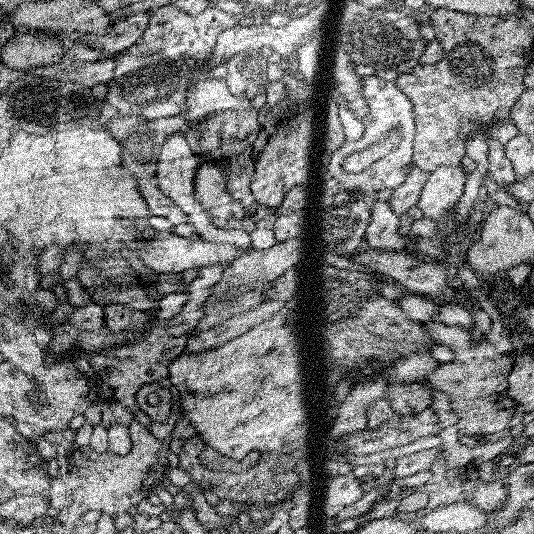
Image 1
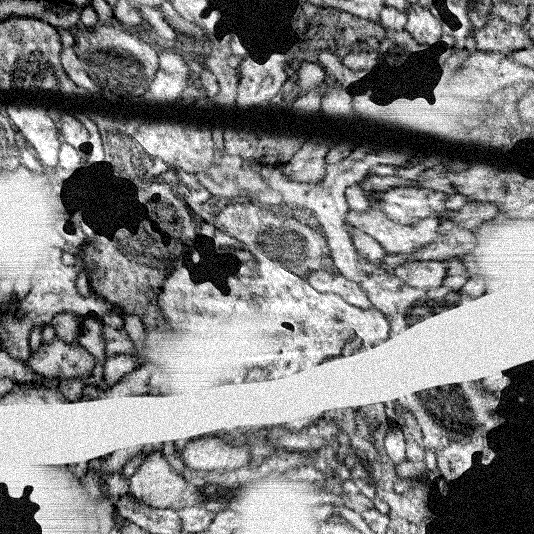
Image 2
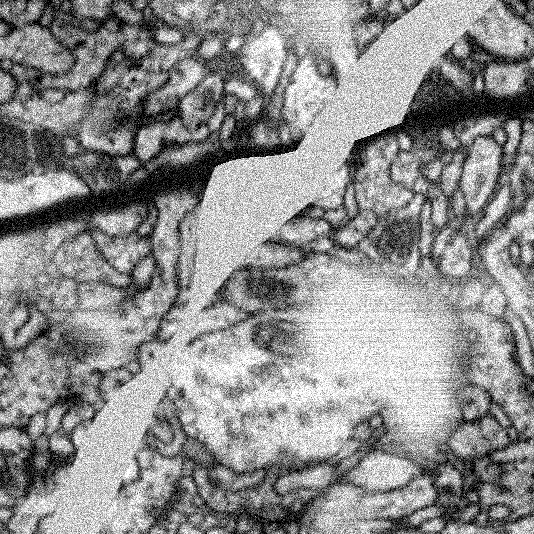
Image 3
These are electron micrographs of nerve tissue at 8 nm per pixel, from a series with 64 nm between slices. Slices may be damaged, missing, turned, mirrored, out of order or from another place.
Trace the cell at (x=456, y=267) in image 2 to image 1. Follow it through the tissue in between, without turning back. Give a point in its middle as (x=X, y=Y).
(x=90, y=319)

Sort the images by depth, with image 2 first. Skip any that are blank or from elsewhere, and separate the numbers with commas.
2, 3, 1

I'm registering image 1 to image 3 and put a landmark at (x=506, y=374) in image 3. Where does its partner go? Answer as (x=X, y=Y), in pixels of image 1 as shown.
(x=469, y=384)

